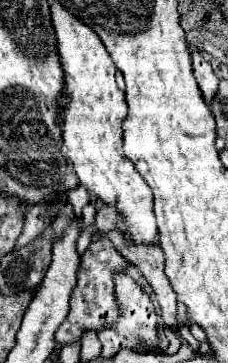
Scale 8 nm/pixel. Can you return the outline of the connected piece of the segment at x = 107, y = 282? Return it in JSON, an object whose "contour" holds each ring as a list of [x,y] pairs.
{"contour":[[[97,240],[91,242],[91,246],[85,250],[79,270],[77,270],[77,284],[71,294],[71,312],[65,318],[65,322],[59,326],[55,338],[59,344],[79,342],[79,336],[87,330],[101,330],[105,324],[111,324],[117,318],[117,306],[115,306],[115,286],[113,286],[113,272],[121,272],[129,262],[115,250],[115,246],[109,240]]]}

